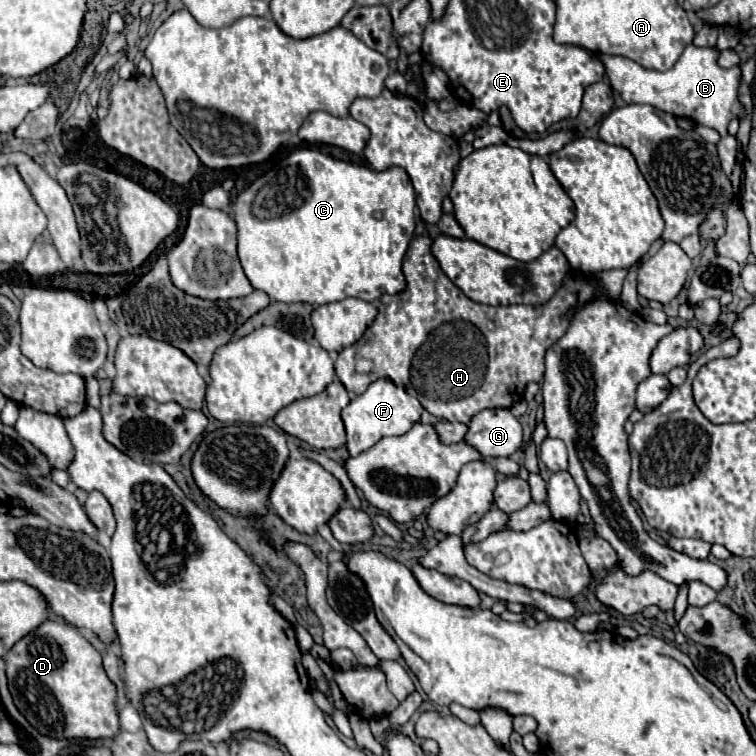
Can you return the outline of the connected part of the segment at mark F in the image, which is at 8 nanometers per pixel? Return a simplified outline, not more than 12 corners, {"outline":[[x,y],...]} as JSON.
{"outline":[[379,379],[343,411],[351,457],[407,433],[421,403]]}

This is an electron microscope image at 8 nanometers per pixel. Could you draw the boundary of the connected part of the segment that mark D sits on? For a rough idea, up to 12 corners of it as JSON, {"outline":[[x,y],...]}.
{"outline":[[71,625],[5,655],[21,715],[51,739],[115,739],[117,687]]}

